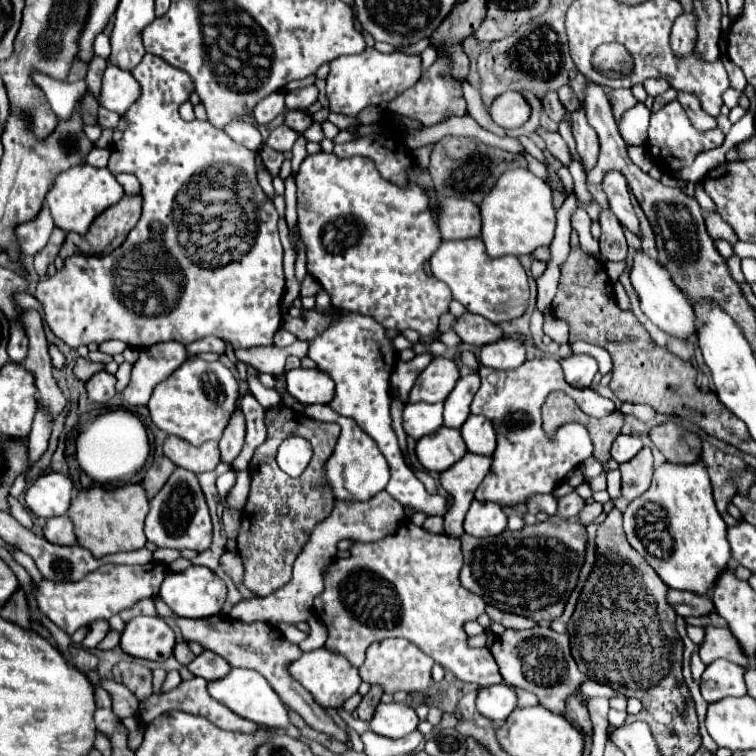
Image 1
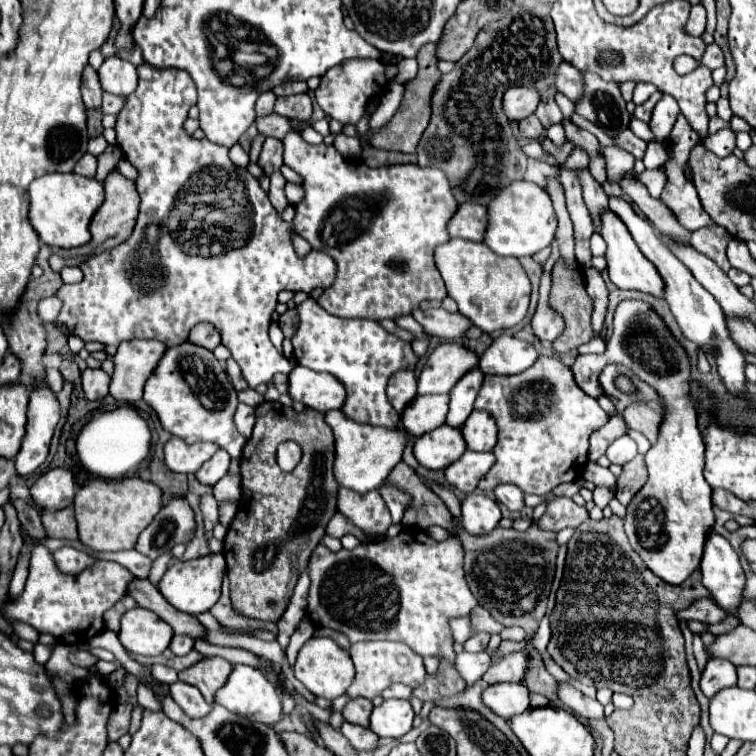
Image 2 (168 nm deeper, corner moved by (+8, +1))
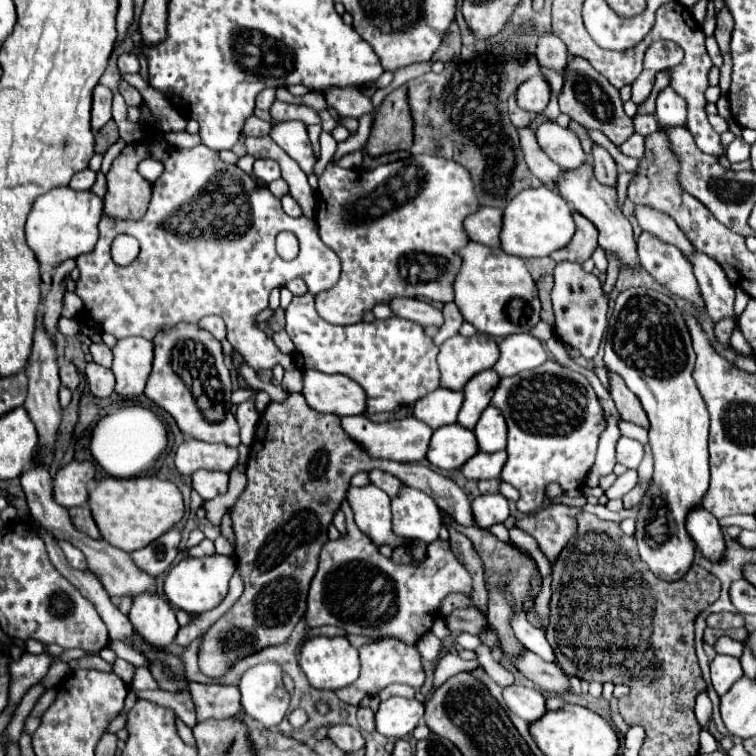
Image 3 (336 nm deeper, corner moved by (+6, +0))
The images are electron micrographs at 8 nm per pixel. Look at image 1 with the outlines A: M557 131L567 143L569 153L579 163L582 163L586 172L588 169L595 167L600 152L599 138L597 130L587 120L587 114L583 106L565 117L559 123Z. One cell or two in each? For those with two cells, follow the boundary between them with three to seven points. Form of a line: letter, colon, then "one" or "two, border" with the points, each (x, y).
A: two, border (568, 117), (572, 136), (576, 142), (575, 149), (582, 162)

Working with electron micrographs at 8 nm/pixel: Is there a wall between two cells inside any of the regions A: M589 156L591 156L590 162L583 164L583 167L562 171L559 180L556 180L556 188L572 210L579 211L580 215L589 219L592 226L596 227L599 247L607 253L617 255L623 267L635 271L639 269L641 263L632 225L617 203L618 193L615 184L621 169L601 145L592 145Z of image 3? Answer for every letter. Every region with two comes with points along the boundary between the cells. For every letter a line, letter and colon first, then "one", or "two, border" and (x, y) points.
A: two, border (591, 161), (593, 175), (603, 184), (614, 186)

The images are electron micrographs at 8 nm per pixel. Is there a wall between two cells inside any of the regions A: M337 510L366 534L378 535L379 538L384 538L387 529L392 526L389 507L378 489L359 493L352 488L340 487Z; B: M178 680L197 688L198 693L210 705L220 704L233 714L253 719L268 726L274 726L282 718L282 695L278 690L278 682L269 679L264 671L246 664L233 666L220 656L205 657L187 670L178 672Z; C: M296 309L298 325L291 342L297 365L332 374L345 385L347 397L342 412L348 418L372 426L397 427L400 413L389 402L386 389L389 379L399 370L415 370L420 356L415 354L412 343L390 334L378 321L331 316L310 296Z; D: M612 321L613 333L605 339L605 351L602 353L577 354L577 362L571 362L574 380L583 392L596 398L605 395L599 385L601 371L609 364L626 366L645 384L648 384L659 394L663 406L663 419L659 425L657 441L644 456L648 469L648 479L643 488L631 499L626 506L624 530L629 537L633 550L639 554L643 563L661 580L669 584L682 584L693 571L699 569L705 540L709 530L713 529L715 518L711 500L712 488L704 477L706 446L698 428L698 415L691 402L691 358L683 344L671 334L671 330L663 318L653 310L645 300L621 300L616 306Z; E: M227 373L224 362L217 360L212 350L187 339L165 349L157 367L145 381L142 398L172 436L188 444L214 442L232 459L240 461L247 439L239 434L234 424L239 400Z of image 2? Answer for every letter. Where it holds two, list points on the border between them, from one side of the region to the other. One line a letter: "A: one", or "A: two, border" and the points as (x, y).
A: one
B: two, border (234, 666), (225, 684), (215, 694), (216, 702)
C: one
D: one
E: one

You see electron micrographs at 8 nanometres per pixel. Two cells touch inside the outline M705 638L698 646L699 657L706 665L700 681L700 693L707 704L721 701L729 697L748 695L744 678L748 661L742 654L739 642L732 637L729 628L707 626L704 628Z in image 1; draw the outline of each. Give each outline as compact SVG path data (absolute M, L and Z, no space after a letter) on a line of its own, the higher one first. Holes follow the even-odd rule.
M707 626L704 629L705 638L698 646L698 655L706 666L716 659L724 659L748 668L748 661L741 652L739 642L732 637L729 628Z
M716 659L705 667L700 693L707 704L729 697L748 695L744 678L746 668L731 661Z

